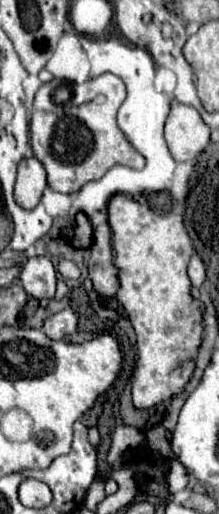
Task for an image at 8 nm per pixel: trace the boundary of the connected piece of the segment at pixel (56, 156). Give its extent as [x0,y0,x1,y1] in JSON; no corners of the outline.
[29,69,145,193]

